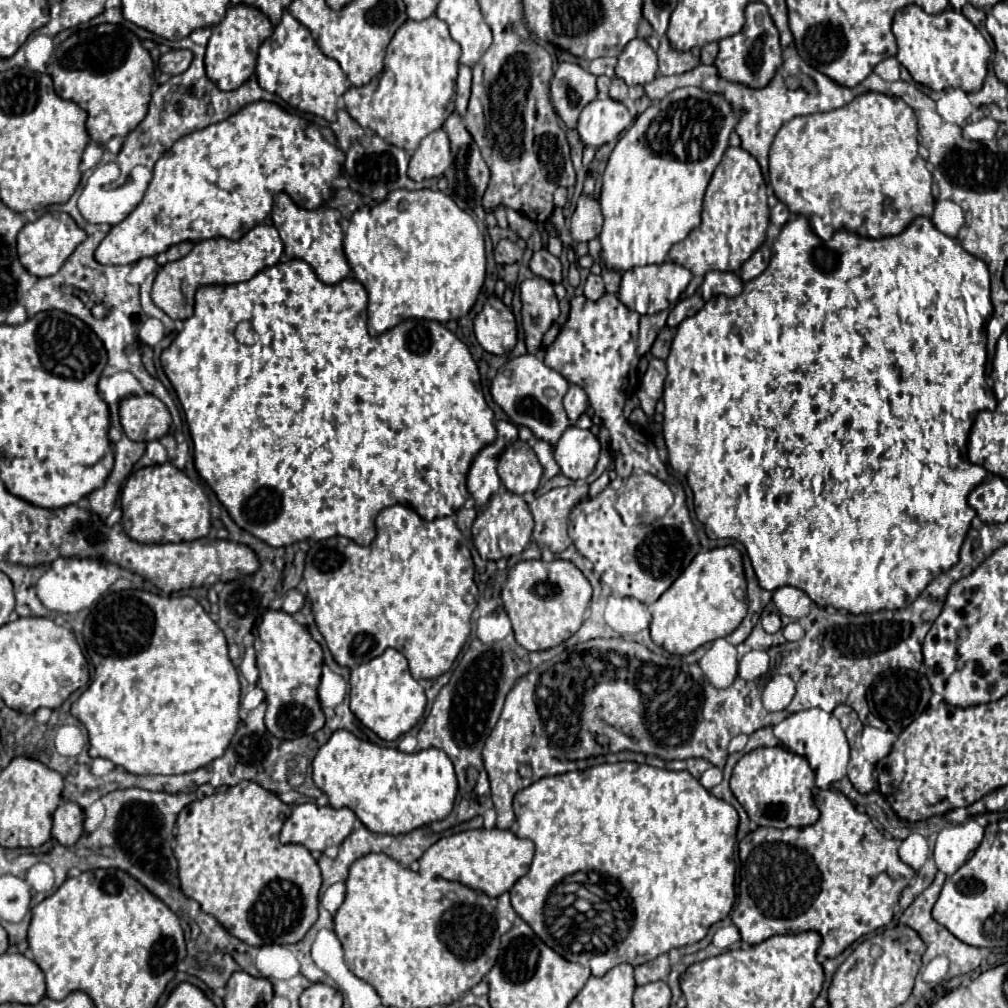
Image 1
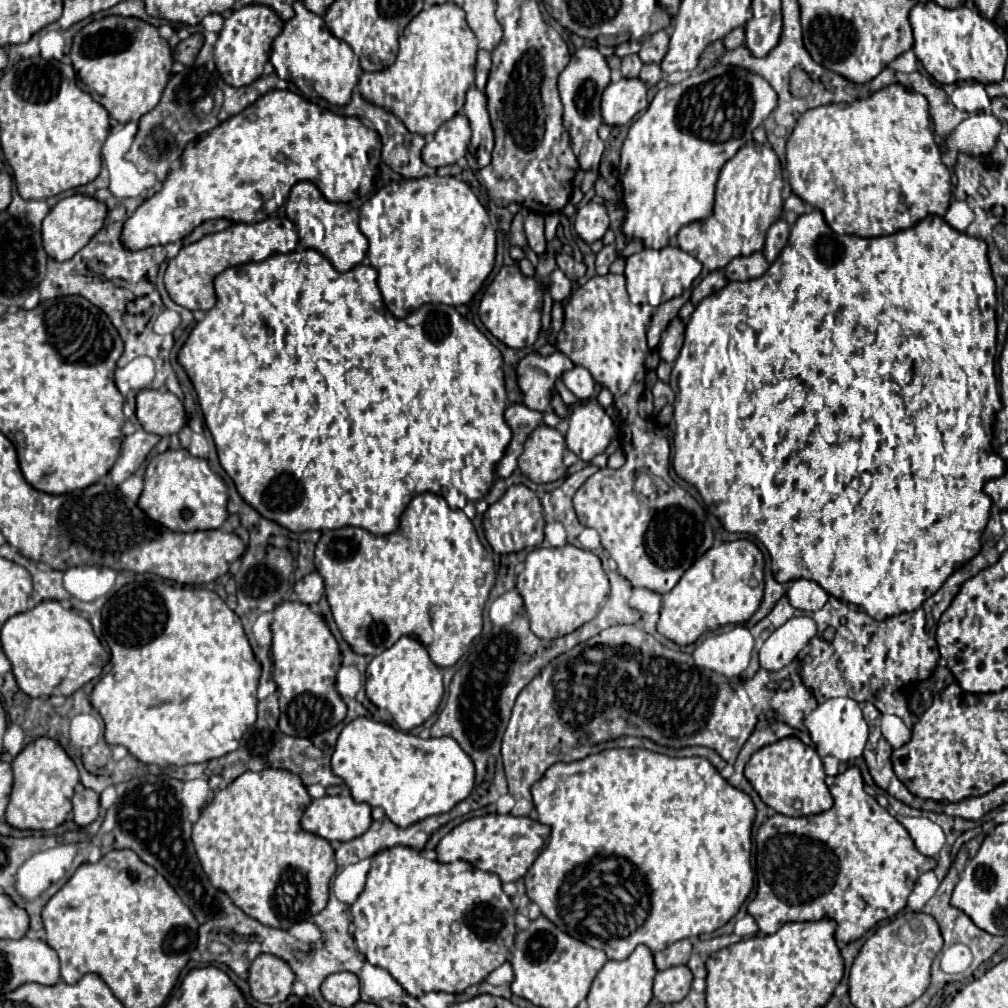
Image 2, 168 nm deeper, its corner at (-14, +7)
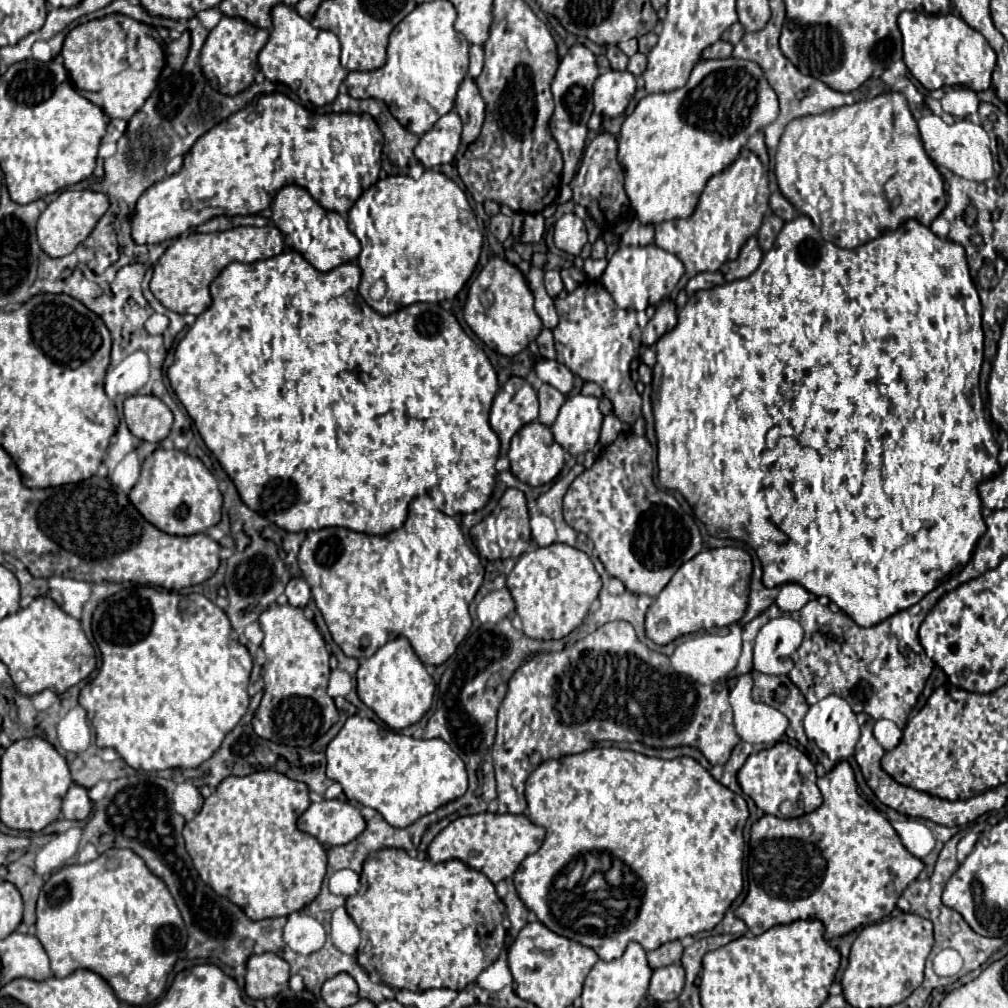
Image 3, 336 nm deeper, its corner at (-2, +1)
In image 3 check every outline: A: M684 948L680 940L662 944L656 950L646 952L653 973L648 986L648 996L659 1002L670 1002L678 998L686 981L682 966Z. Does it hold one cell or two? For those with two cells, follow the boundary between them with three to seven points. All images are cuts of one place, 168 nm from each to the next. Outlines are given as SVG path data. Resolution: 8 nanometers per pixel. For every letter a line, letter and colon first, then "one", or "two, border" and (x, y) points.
A: two, border (681, 963), (664, 965), (653, 970)

